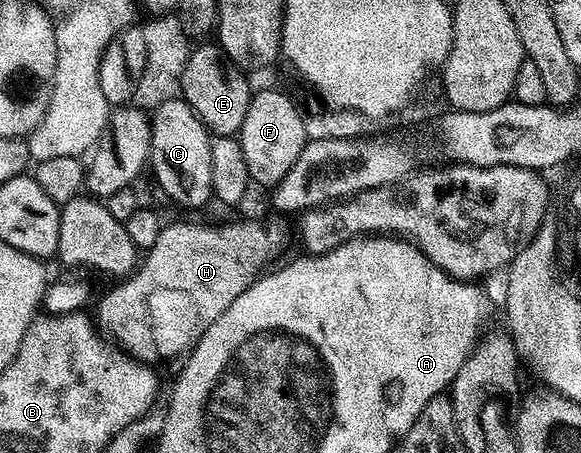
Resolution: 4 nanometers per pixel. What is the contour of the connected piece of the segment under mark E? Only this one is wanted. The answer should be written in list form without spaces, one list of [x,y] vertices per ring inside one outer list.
[[[202,42],[193,49],[184,67],[181,88],[181,99],[200,118],[200,122],[215,136],[237,137],[244,126],[244,118],[248,115],[248,102],[252,95],[252,87],[246,81],[247,73],[235,66],[224,54],[224,50],[214,42]]]

